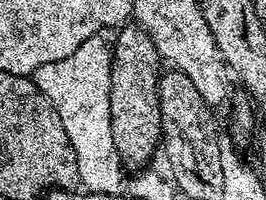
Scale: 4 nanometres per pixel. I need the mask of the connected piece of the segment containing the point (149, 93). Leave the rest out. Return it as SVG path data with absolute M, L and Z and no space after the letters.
M129 22L124 25L116 33L117 41L112 41L111 51L113 54L113 69L111 70L111 136L115 138L115 148L117 153L121 155L122 165L130 166L129 164L134 164L135 167L141 168L153 155L158 155L159 145L162 143L161 139L161 107L159 107L159 90L157 85L163 75L163 61L161 55L157 52L157 47L155 42L150 38L149 35L143 31L143 29L137 27L136 23Z

